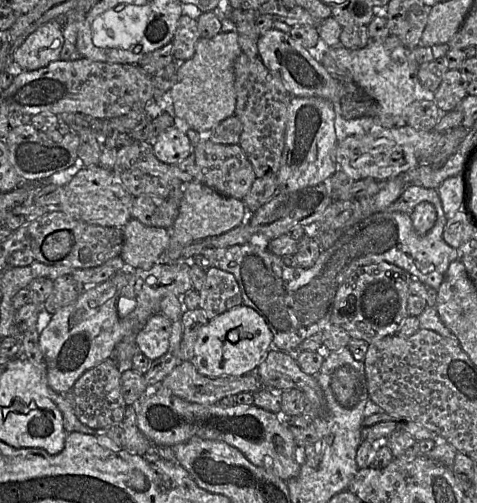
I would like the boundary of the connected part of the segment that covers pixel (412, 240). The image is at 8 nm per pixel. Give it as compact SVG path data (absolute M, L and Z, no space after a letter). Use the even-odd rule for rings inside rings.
M412 185L405 187L399 198L384 211L343 229L334 244L328 249L322 249L316 262L309 268L288 267L282 257L249 243L226 249L217 262L217 268L234 275L243 305L263 317L273 334L272 348L294 354L305 339L324 329L330 321L338 288L362 266L388 262L404 269L425 286L438 290L449 264L459 259L459 252L443 239L446 223L437 189ZM423 201L435 207L437 219L432 229L420 236L413 228L410 214Z

